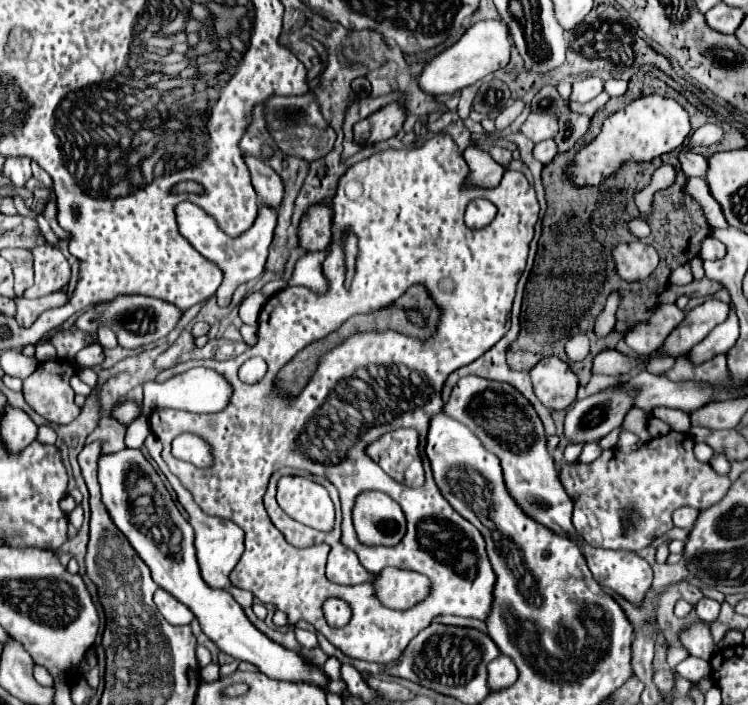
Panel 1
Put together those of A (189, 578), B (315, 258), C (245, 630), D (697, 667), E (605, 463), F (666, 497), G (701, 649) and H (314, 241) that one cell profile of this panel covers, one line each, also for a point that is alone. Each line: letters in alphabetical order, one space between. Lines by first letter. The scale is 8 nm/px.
A C
B
D
E F
G
H

